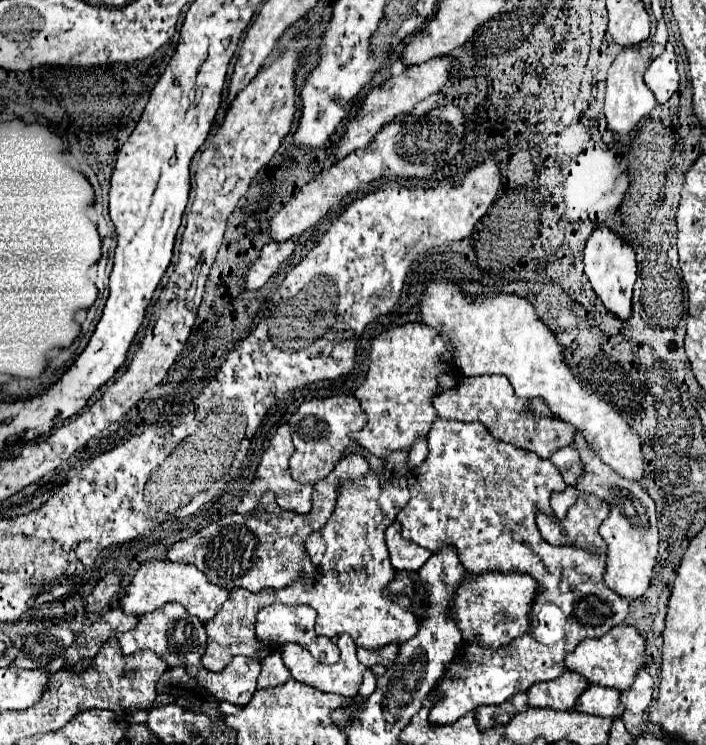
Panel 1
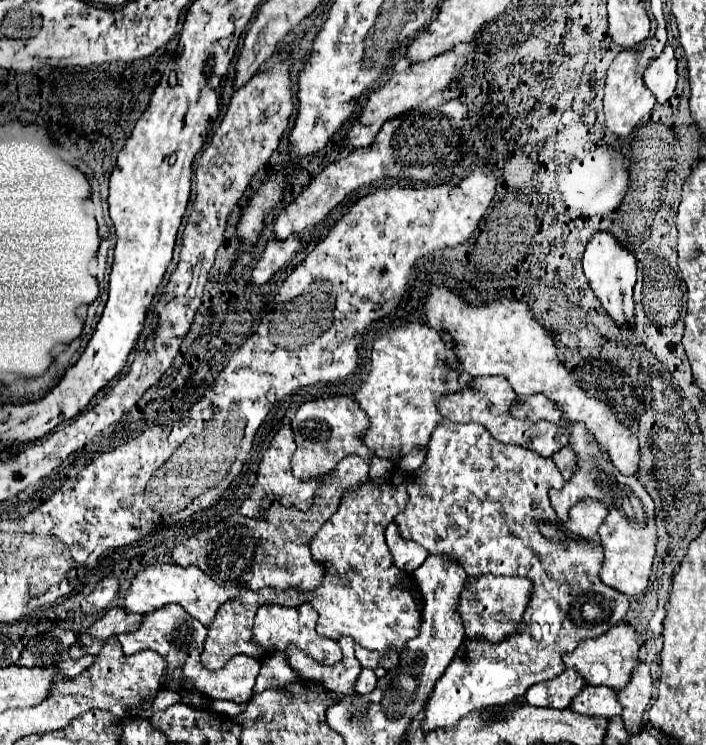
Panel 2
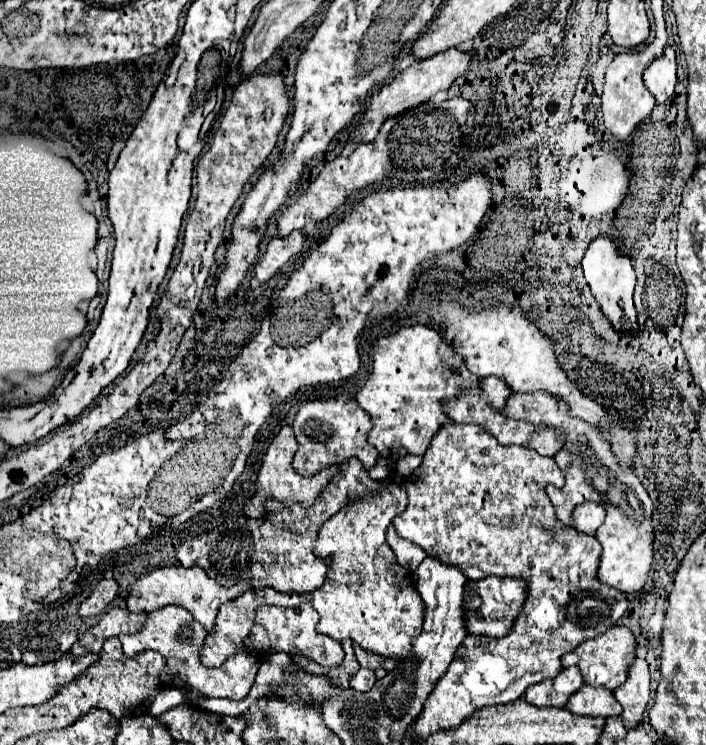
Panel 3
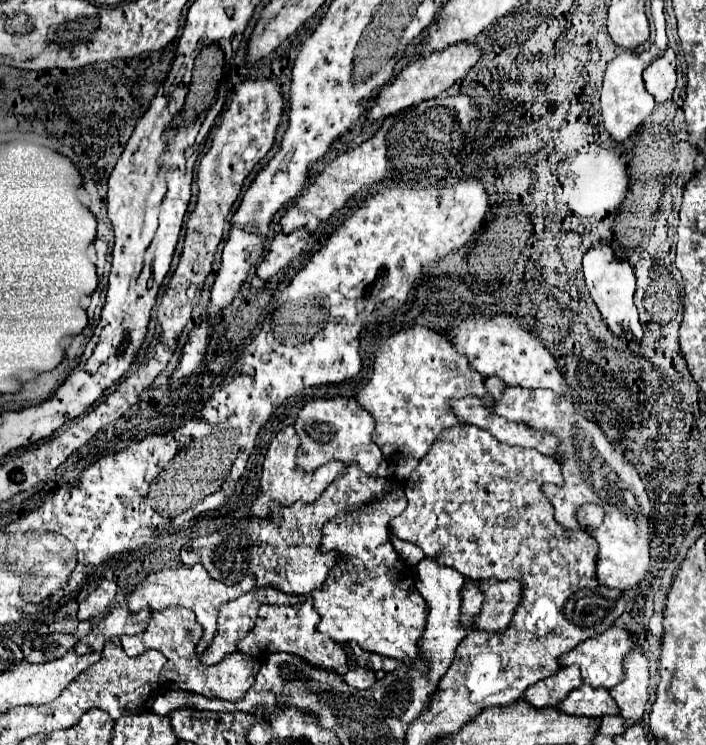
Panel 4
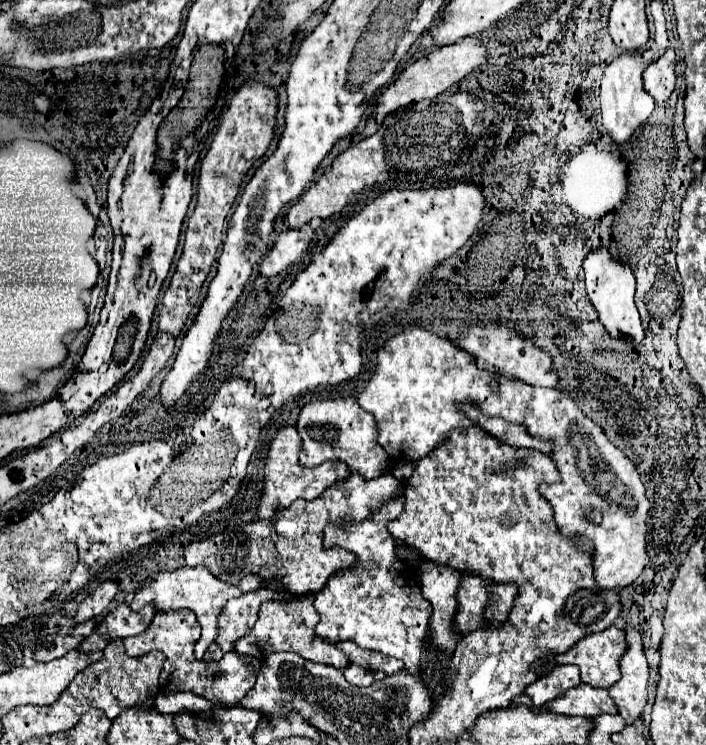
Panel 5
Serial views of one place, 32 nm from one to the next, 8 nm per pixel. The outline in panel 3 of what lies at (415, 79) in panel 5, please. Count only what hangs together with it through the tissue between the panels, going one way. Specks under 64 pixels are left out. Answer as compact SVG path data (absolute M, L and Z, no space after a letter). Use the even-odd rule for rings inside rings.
M450 48L450 50L440 52L440 54L436 54L436 56L428 58L428 60L414 62L410 68L406 68L400 74L396 74L390 82L386 82L378 92L372 94L370 104L364 110L364 118L358 122L356 130L350 134L350 140L354 144L368 144L368 142L372 142L386 118L392 118L392 116L396 116L396 114L400 114L404 110L410 110L410 108L416 108L416 106L424 104L428 98L432 98L440 90L448 90L450 84L468 70L470 60L472 58L468 54L458 52L456 48Z

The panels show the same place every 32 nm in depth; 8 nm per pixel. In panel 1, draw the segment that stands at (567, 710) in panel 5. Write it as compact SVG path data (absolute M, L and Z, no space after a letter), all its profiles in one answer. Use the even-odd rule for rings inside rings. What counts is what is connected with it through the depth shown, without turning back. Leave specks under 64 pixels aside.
M590 686L578 698L576 710L592 716L622 716L624 704L620 704L620 692L616 688Z

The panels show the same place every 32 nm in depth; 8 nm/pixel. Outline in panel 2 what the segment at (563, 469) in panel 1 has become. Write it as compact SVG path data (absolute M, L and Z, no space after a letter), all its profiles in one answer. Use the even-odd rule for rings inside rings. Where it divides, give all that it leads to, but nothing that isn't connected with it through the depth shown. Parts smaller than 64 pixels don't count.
M564 446L562 450L558 450L554 456L552 456L554 464L558 466L558 470L562 472L564 480L568 482L572 478L572 472L576 470L576 452L572 452L570 446Z

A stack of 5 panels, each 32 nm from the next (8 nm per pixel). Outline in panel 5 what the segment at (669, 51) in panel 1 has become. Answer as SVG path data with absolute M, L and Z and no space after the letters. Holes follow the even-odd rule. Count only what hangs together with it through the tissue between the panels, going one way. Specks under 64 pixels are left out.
M669 47L662 58L652 62L644 70L644 88L646 92L660 104L670 98L676 84L676 54Z

